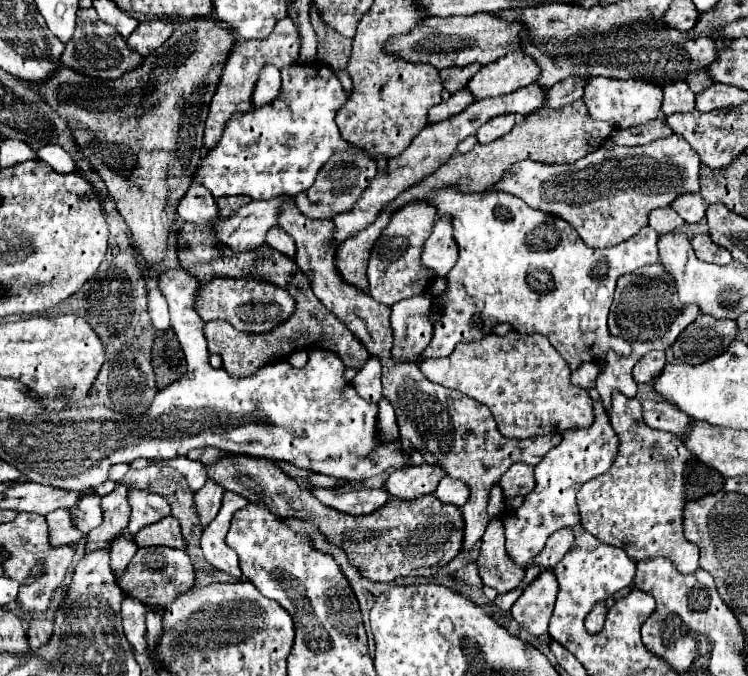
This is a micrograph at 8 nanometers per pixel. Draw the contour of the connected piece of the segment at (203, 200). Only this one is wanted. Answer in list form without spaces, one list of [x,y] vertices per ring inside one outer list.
[[[192,184],[190,190],[182,196],[180,204],[176,206],[176,212],[182,220],[206,224],[206,222],[214,220],[214,216],[218,214],[218,206],[216,206],[210,190],[206,190],[204,186]]]

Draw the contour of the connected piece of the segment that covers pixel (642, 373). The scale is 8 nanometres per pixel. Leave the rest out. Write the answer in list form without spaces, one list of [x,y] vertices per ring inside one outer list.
[[[656,350],[656,352],[650,352],[650,354],[644,354],[636,366],[634,366],[634,380],[638,384],[642,382],[652,382],[660,372],[662,372],[662,366],[666,364],[666,354],[662,350]]]

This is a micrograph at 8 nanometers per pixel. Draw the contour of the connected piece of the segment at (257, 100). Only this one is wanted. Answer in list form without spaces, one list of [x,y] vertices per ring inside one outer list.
[[[266,64],[260,72],[259,79],[252,94],[254,106],[272,102],[280,90],[280,70],[272,64]]]

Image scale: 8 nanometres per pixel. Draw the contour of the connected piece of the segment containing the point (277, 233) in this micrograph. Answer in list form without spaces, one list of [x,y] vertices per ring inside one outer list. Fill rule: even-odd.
[[[274,226],[268,234],[266,234],[266,244],[272,246],[274,250],[286,254],[288,258],[294,258],[296,256],[296,246],[294,246],[294,240],[278,226]]]

